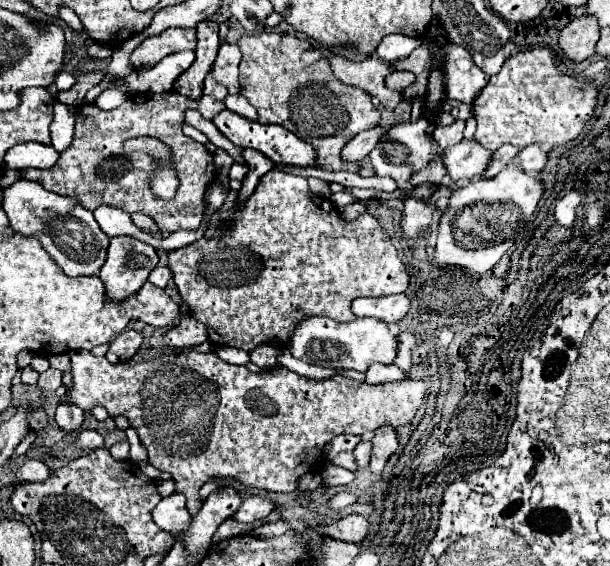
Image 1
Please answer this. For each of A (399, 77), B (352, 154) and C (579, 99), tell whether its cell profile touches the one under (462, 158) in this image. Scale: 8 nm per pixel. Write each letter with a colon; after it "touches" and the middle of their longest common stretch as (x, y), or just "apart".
A: apart
B: apart
C: touches (481, 144)

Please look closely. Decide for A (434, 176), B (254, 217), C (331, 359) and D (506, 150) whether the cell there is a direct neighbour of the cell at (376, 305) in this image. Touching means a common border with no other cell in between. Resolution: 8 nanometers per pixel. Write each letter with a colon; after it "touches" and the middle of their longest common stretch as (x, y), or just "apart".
A: apart
B: touches (370, 296)
C: touches (376, 318)
D: apart

